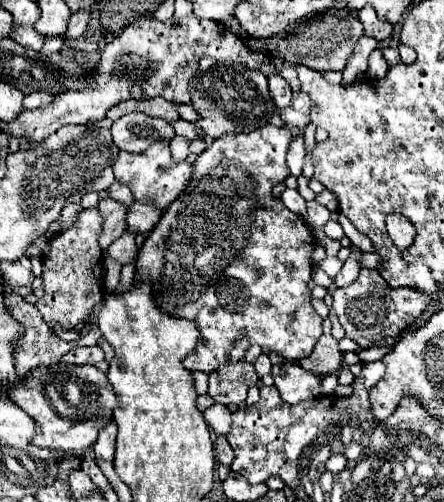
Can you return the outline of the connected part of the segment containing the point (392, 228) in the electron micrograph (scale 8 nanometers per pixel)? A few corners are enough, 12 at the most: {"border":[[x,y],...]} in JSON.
{"border":[[399,213],[387,216],[387,232],[400,250],[413,243],[413,225]]}

